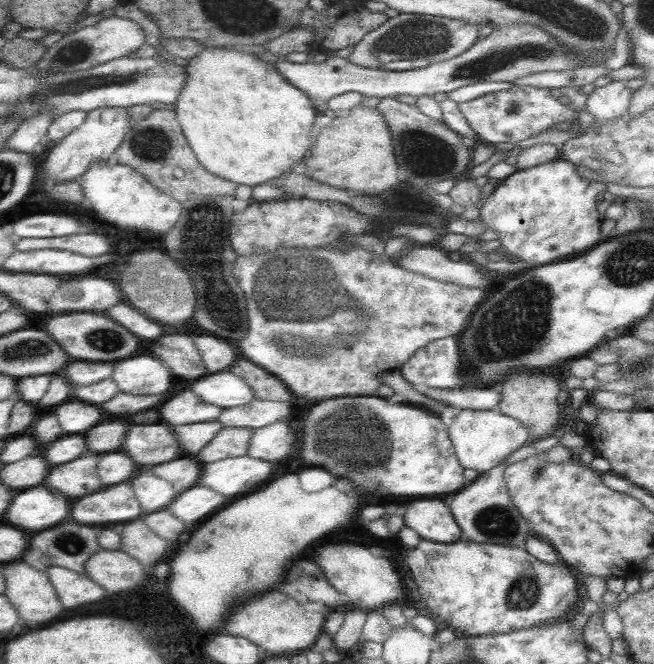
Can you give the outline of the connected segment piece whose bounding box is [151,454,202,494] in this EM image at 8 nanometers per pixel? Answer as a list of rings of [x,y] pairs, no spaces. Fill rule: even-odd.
[[[183,454],[178,459],[159,464],[159,466],[153,466],[151,472],[157,478],[169,482],[173,487],[173,491],[179,494],[179,492],[183,492],[183,490],[197,484],[197,478],[199,478],[199,473],[202,470],[201,466],[202,464],[194,457]]]

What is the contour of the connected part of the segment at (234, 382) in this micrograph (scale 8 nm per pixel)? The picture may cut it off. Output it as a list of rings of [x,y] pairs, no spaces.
[[[231,372],[207,373],[193,386],[187,386],[205,404],[219,408],[243,406],[254,400],[251,388]]]

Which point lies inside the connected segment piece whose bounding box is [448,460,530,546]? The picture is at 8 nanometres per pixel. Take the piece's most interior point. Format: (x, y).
(482, 510)

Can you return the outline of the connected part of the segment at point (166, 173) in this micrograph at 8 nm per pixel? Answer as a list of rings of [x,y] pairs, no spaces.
[[[164,108],[151,111],[149,116],[133,122],[125,130],[125,136],[113,150],[111,161],[132,168],[161,194],[177,200],[178,203],[193,196],[234,196],[233,183],[207,172],[197,162],[179,126],[174,111]]]

